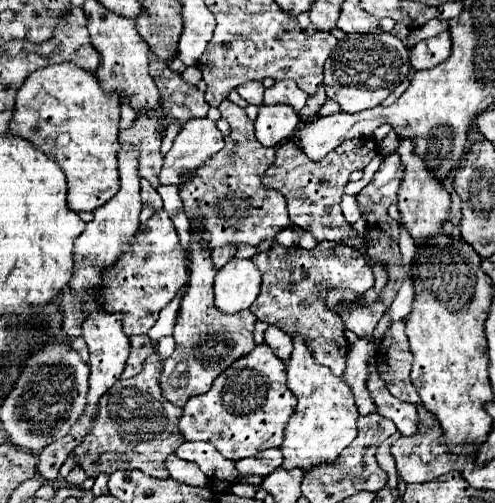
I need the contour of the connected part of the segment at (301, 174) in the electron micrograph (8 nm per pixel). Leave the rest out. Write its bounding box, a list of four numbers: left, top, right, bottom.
[262,138,386,308]

